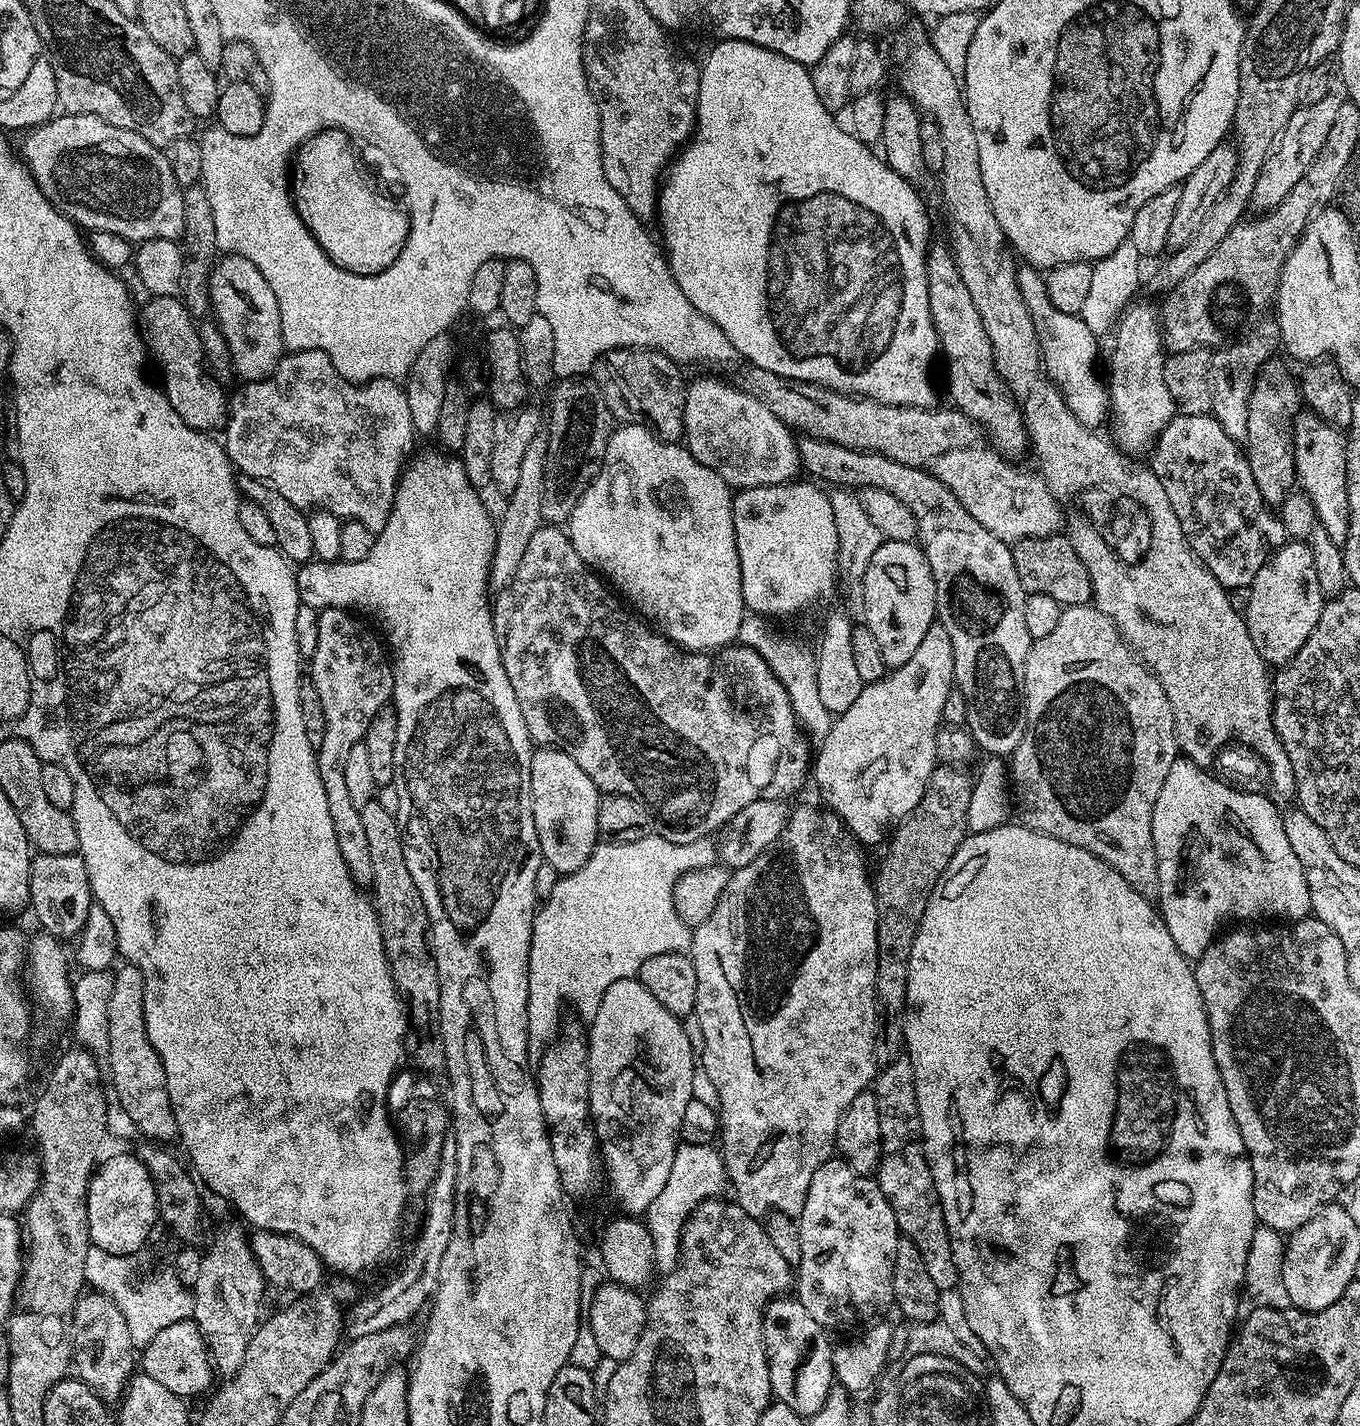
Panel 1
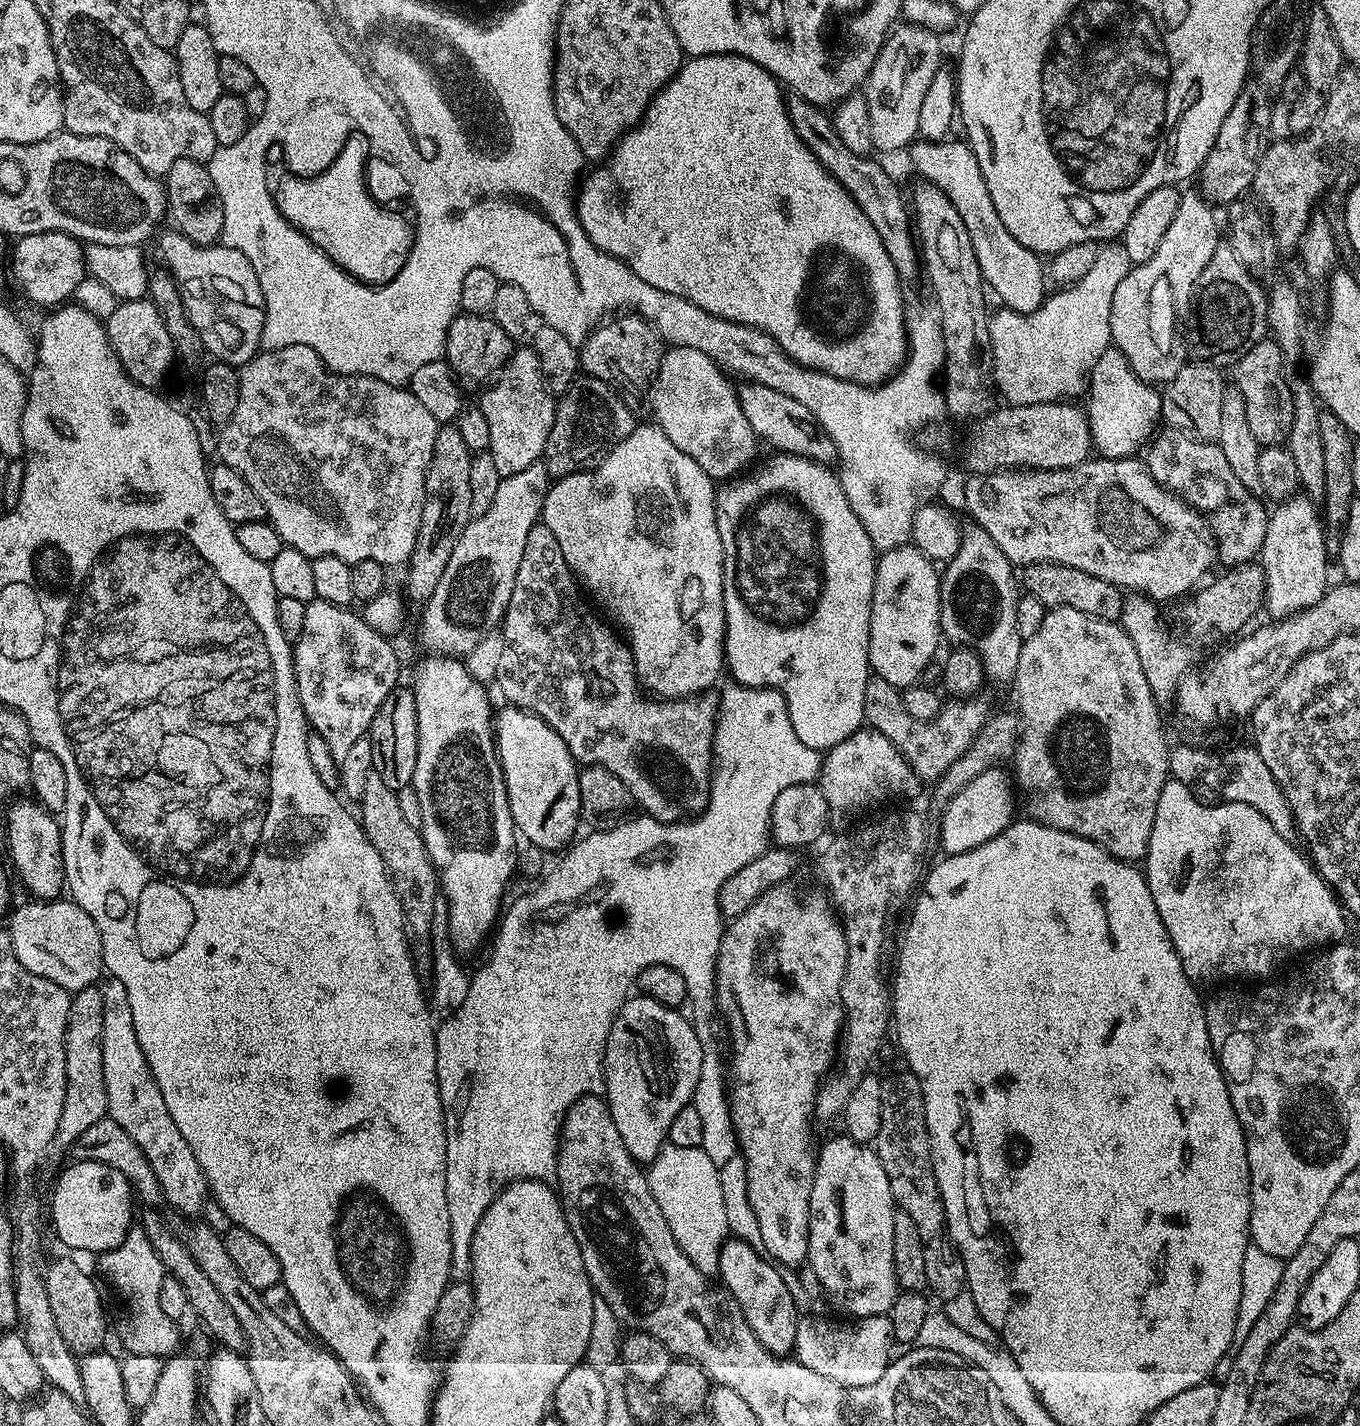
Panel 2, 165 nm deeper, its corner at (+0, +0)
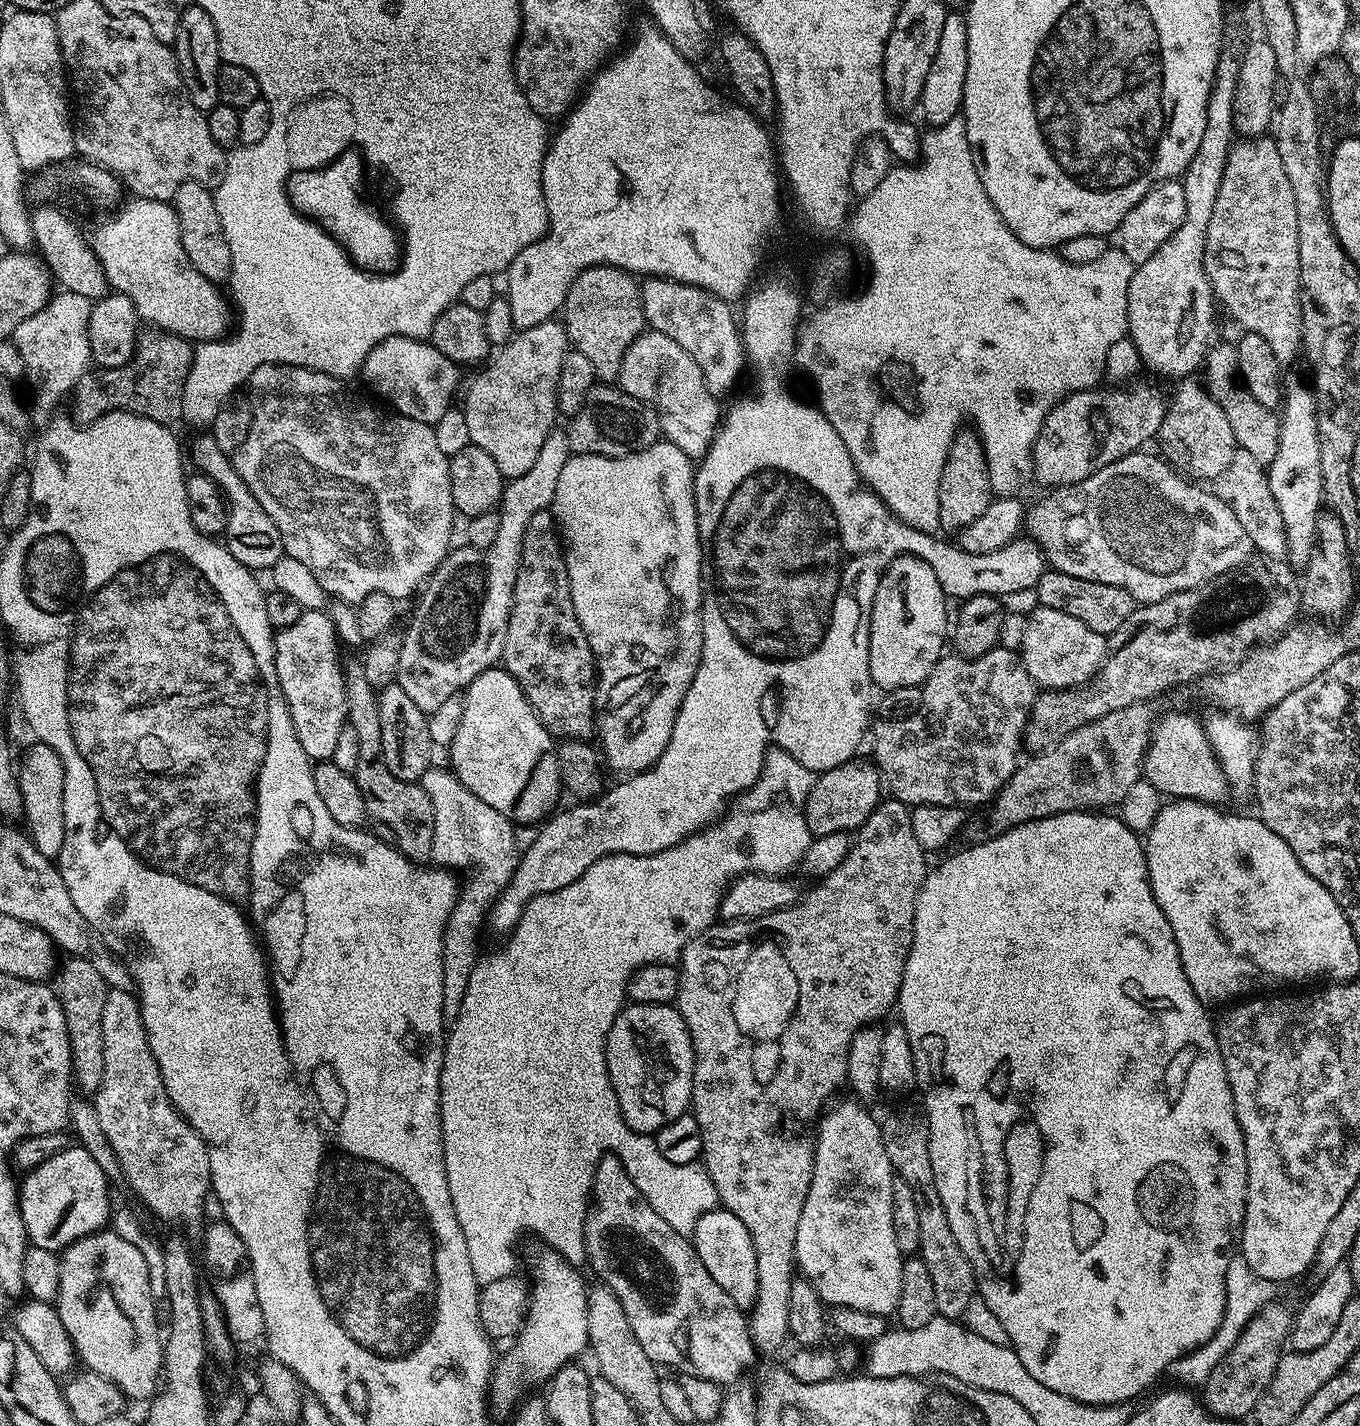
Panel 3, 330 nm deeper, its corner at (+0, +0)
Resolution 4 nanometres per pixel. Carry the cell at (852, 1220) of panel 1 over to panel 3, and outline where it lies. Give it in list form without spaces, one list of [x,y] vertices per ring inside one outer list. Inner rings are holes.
[[[851,1099],[844,1100],[841,1104],[833,1103],[821,1115],[814,1132],[814,1174],[810,1190],[806,1194],[806,1202],[802,1206],[802,1218],[798,1218],[796,1267],[803,1279],[809,1280],[814,1290],[818,1290],[825,1305],[853,1307],[854,1310],[869,1311],[870,1314],[888,1318],[895,1313],[898,1306],[898,1294],[902,1290],[902,1266],[905,1261],[898,1250],[898,1241],[894,1238],[894,1173],[890,1158],[886,1158],[886,1146],[882,1142],[878,1120],[864,1109],[867,1107],[859,1099]]]

